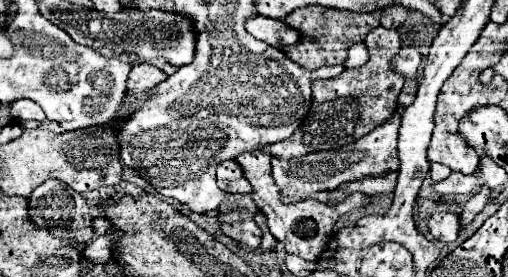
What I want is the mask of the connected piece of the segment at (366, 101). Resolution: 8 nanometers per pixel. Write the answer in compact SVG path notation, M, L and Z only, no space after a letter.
M380 26L368 34L366 46L370 58L364 66L344 70L340 76L330 80L312 82L312 106L306 120L294 130L290 138L264 146L262 152L270 152L276 158L300 158L302 154L316 150L336 150L370 134L394 114L398 106L398 94L404 86L404 78L390 68L392 56L400 50L400 34Z

